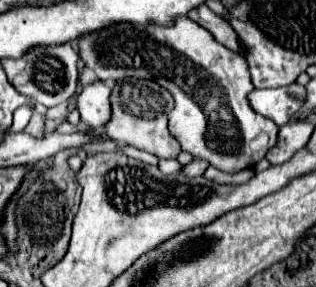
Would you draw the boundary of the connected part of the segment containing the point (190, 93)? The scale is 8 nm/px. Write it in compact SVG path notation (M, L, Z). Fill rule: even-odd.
M178 16L172 26L160 24L112 24L104 32L92 32L92 36L80 36L78 54L86 68L90 68L98 80L122 80L122 78L146 78L156 80L162 88L168 88L174 96L174 110L170 114L170 134L180 142L182 150L198 160L206 160L222 172L236 174L240 170L256 166L266 152L276 144L278 126L264 116L258 116L250 104L248 94L254 90L246 58L214 40L214 36L192 22L188 16Z

